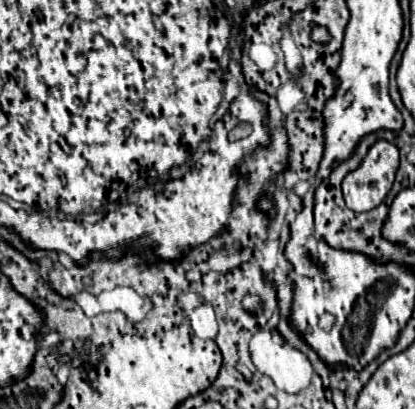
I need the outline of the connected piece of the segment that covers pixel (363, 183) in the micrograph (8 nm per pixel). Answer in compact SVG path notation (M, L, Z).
M386 140L375 141L369 147L369 151L367 151L365 159L361 161L361 165L355 171L349 171L347 177L341 183L341 189L343 189L343 197L345 197L347 207L353 209L353 211L369 211L375 205L383 203L385 195L389 193L389 189L391 189L391 185L394 183L399 163L399 150L394 144Z

